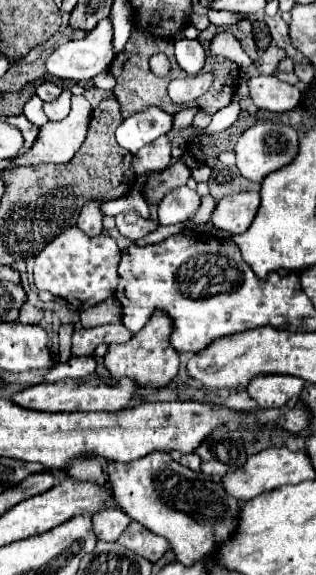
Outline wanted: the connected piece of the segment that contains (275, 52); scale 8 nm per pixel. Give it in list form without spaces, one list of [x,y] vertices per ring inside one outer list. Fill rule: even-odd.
[[[269,47],[251,67],[243,69],[243,73],[249,75],[249,77],[255,77],[255,75],[273,75],[275,69],[277,69],[277,63],[279,63],[283,57],[287,57],[283,49],[279,49],[279,47]]]

